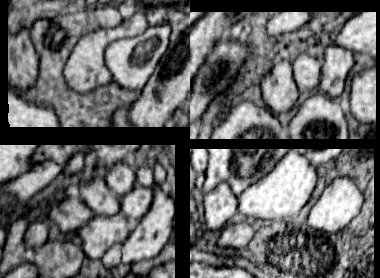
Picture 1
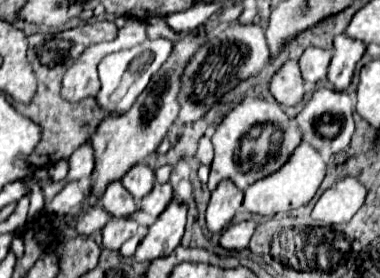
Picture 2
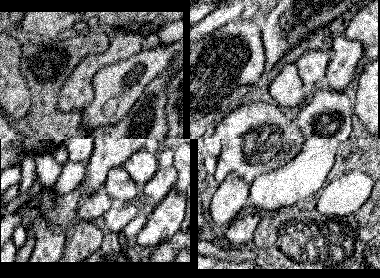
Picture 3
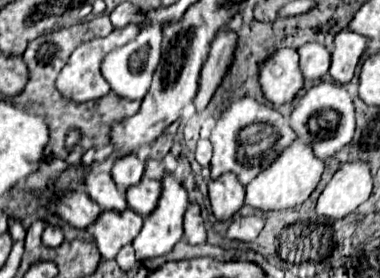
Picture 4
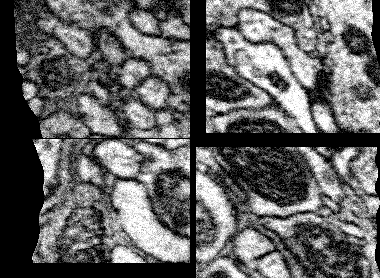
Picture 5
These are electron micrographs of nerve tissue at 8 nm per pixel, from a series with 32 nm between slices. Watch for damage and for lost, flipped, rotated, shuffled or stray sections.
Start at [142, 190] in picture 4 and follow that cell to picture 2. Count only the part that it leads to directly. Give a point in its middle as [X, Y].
[156, 202]

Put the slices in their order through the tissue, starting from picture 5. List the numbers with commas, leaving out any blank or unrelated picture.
5, 3, 2, 1, 4

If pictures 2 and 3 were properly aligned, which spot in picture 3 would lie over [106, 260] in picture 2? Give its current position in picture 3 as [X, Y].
[107, 244]

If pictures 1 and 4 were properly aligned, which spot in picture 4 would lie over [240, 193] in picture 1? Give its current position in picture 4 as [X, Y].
[247, 186]

